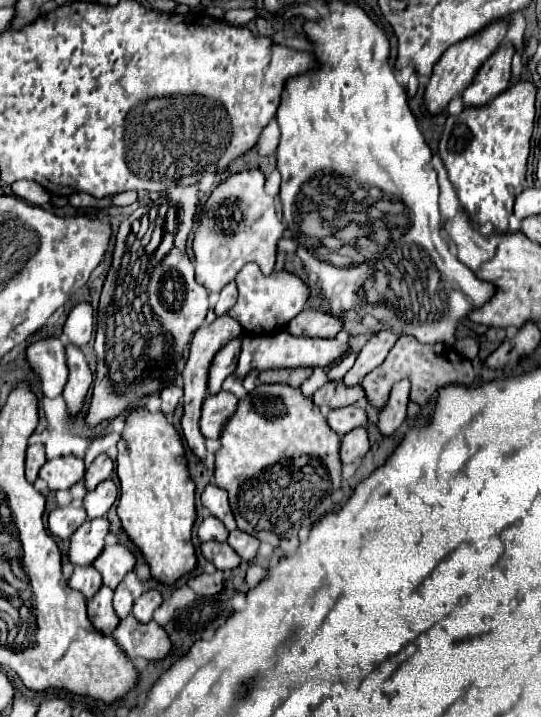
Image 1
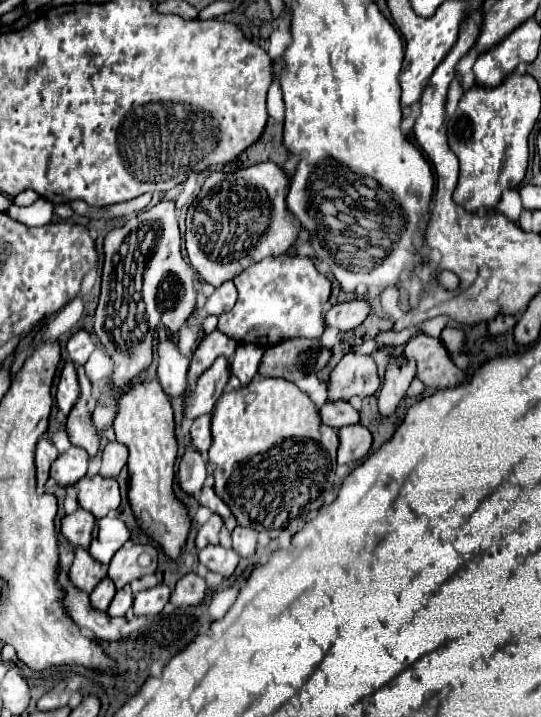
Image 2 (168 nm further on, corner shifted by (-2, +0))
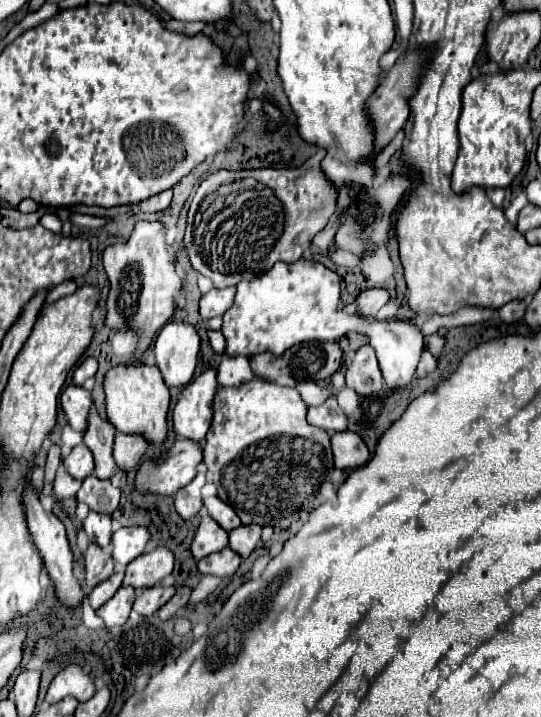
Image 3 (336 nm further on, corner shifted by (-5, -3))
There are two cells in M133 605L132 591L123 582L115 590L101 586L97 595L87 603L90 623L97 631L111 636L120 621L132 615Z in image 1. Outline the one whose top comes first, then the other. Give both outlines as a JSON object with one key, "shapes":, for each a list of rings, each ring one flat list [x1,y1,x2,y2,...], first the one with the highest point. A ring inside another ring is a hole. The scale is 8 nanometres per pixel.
{"shapes":[[[120,582,119,586,115,588,112,603,119,618,125,619,126,616,132,615,134,598,132,591,123,582]],[[101,586,97,595,87,603,90,623,97,628,97,631,109,636,122,620,113,607,113,597,114,590,107,586]]]}

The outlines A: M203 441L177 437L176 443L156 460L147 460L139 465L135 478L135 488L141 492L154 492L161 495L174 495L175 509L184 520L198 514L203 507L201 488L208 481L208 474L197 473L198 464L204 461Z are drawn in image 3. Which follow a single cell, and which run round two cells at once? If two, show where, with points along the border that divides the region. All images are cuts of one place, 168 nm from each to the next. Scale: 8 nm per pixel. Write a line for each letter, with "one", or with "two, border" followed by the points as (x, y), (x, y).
A: two, border (197, 473), (190, 481), (179, 488), (174, 495)

